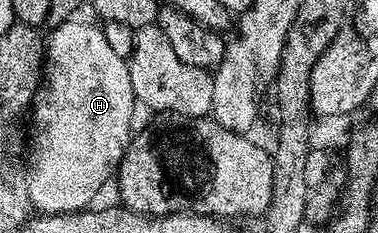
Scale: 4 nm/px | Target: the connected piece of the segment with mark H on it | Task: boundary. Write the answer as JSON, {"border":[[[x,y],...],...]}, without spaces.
{"border":[[[77,22],[52,28],[50,35],[53,36],[48,36],[44,58],[47,81],[36,88],[35,106],[31,111],[31,171],[35,177],[29,181],[29,202],[38,212],[47,215],[88,208],[101,186],[108,179],[110,182],[131,138],[134,94],[127,59],[111,49],[107,37],[99,33],[97,27]]]}

